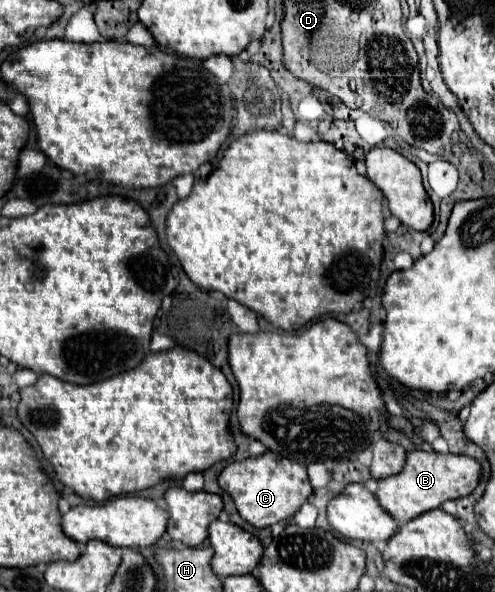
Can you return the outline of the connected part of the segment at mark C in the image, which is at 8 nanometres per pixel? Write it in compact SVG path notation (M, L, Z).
M272 451L230 463L218 475L218 485L232 497L240 517L254 527L270 527L290 519L312 495L306 467L288 457L274 455Z

